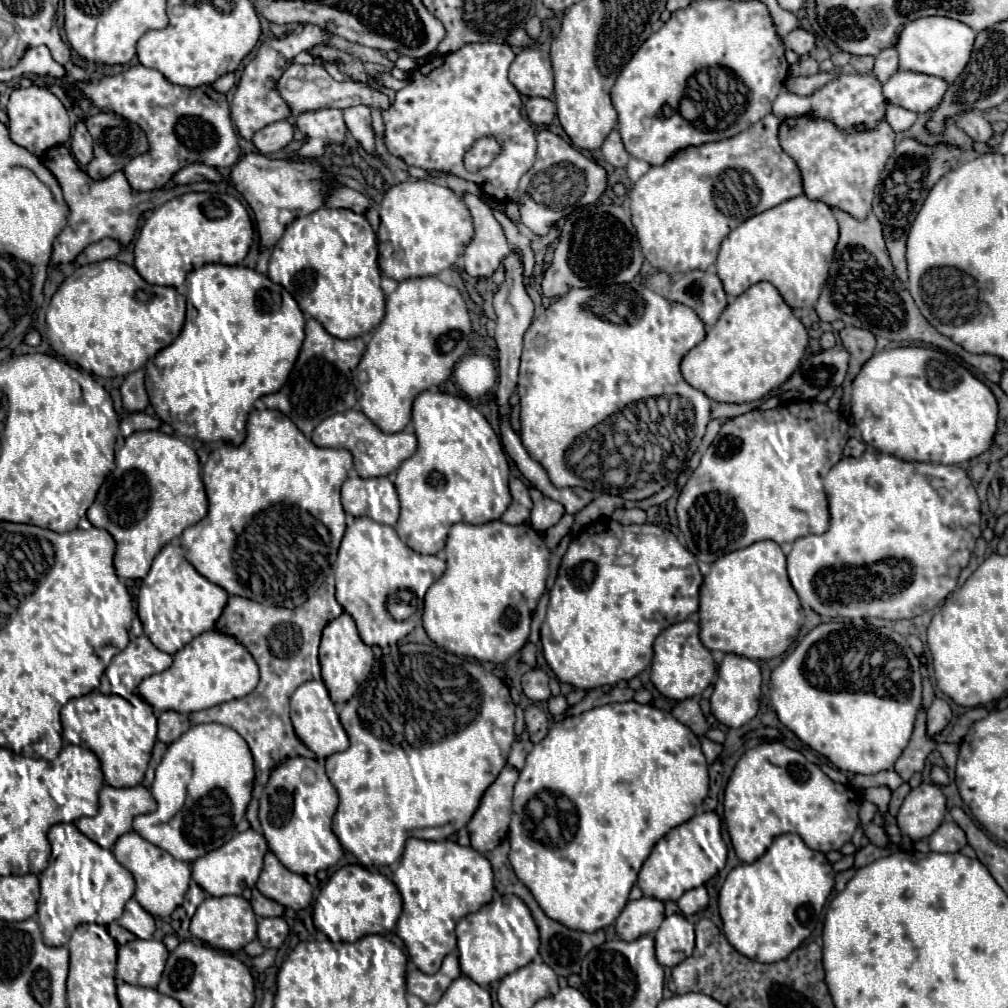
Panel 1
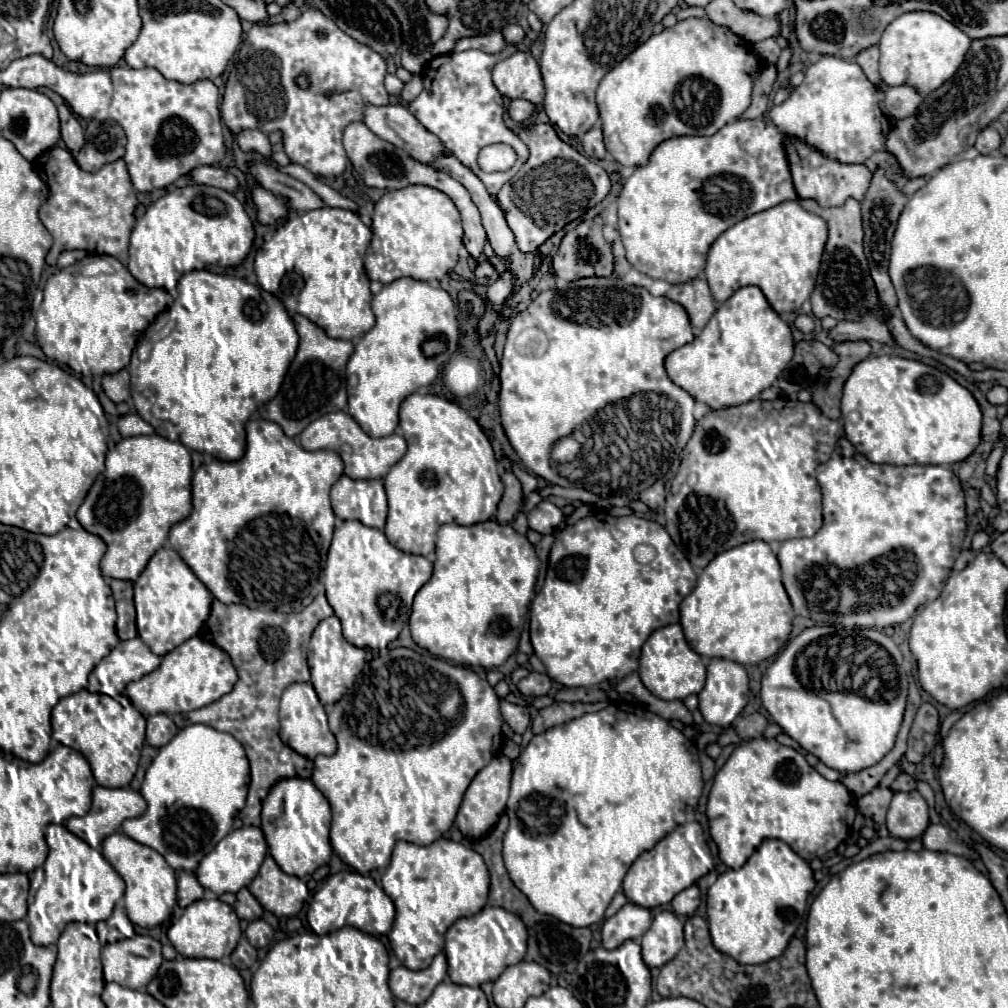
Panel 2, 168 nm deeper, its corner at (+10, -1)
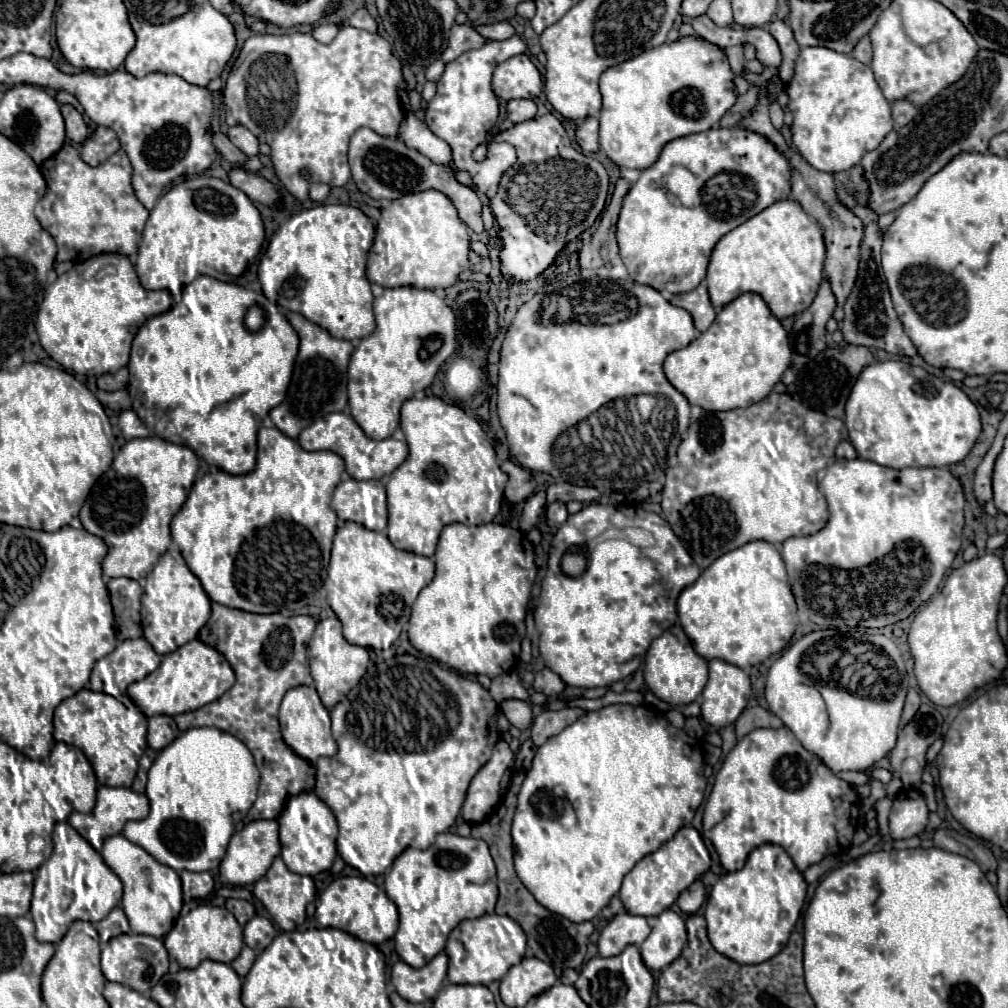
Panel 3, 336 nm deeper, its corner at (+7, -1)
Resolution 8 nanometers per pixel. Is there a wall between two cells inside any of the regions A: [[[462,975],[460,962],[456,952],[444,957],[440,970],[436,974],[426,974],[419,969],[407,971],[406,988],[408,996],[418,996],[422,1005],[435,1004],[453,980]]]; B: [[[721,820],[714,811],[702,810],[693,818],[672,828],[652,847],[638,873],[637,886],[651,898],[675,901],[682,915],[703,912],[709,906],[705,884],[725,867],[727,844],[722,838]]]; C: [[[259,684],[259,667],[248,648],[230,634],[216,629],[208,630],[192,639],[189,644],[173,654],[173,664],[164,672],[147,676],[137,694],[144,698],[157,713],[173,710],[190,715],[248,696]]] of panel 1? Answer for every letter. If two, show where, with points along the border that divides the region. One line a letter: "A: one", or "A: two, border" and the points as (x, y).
A: one
B: two, border (704, 885), (687, 889), (675, 901)
C: one

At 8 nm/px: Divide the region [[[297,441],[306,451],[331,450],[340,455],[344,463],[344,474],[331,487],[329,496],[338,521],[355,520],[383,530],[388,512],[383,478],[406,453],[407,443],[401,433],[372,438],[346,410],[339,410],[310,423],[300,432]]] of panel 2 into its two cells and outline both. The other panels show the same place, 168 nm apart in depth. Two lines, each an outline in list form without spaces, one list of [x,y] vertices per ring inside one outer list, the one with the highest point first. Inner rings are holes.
[[[346,410],[333,411],[316,419],[300,432],[297,441],[306,451],[331,450],[338,453],[344,463],[343,473],[354,480],[383,480],[390,468],[402,459],[407,450],[406,440],[401,433],[372,438]]]
[[[343,474],[331,488],[329,497],[338,521],[355,520],[384,529],[388,503],[383,480],[354,480]]]

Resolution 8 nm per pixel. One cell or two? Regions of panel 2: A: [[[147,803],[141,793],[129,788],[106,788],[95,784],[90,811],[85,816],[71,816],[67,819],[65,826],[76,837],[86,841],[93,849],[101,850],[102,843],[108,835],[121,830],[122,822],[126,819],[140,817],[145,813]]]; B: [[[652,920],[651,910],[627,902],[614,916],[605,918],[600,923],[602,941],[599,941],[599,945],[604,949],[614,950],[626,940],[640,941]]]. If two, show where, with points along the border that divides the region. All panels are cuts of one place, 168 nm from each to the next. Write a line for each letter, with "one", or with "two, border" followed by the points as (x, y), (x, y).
A: one
B: one

